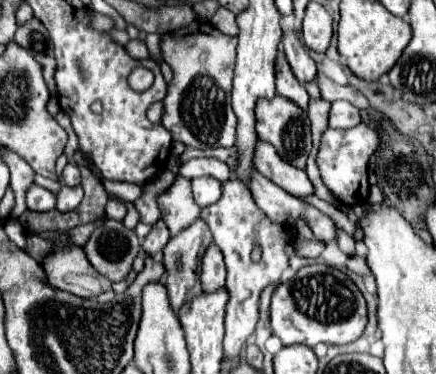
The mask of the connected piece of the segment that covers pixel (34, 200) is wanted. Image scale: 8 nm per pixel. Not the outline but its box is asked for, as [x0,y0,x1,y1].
[27,184,57,212]

